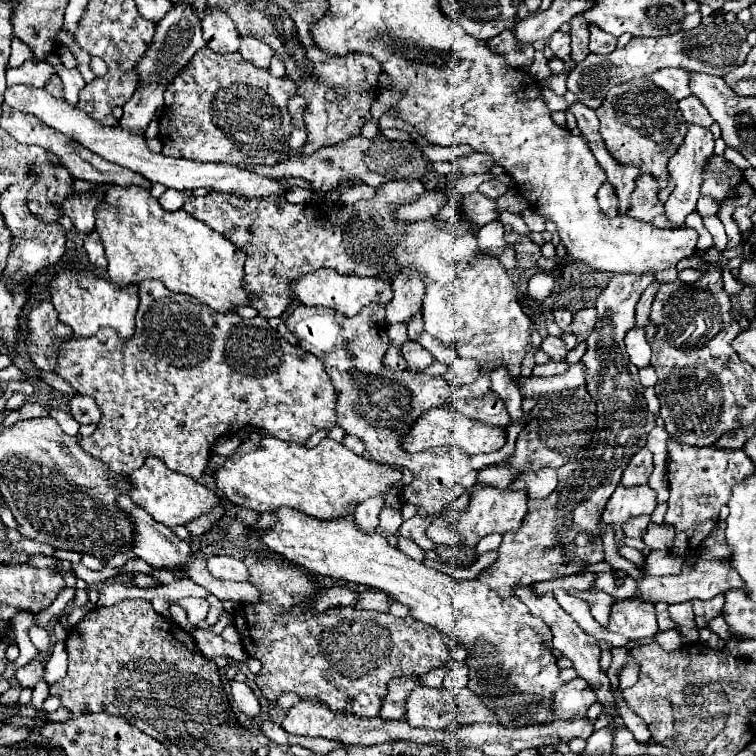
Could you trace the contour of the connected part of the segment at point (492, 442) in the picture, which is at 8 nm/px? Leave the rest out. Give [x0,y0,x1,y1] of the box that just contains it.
[401,406,505,454]

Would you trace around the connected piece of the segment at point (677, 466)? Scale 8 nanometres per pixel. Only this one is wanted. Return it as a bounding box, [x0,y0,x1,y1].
[665,442,755,554]

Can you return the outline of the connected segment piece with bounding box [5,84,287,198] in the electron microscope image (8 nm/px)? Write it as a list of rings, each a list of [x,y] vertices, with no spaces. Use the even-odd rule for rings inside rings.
[[[27,84],[9,86],[5,90],[5,104],[15,108],[15,110],[19,110],[19,112],[35,114],[47,126],[59,130],[61,134],[69,136],[71,140],[77,140],[81,146],[85,146],[87,150],[95,152],[97,156],[101,156],[101,158],[105,158],[109,162],[115,162],[119,166],[125,166],[129,170],[141,174],[149,182],[159,182],[159,184],[163,184],[167,188],[173,188],[173,190],[195,190],[195,188],[207,186],[207,188],[213,188],[213,190],[235,192],[235,194],[243,194],[243,196],[249,196],[249,198],[285,194],[287,192],[287,188],[281,186],[275,178],[257,176],[253,172],[239,170],[239,168],[229,166],[229,164],[191,162],[191,160],[183,160],[183,158],[167,158],[163,154],[153,154],[145,146],[145,138],[143,136],[131,134],[129,130],[125,130],[121,126],[103,126],[97,120],[93,120],[89,114],[85,114],[81,108],[71,106],[65,100],[53,98],[45,88],[35,88],[35,86],[27,86]]]

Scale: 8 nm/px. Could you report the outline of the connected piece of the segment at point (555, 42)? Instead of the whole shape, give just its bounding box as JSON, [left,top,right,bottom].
[549,30,575,70]

